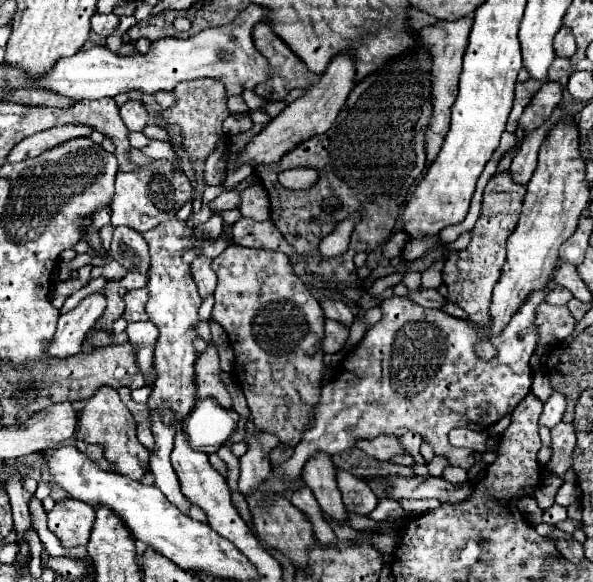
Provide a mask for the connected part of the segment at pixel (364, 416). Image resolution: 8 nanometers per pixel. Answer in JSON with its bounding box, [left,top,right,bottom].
[266,280,554,496]

